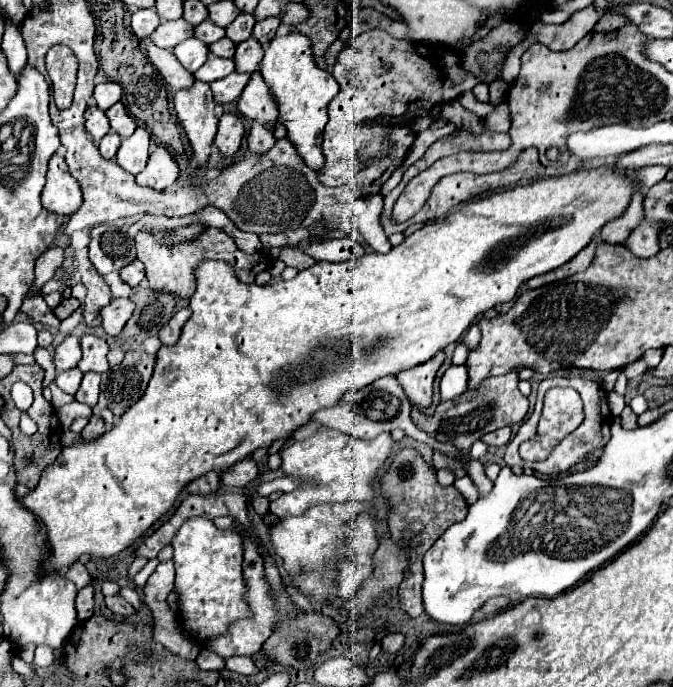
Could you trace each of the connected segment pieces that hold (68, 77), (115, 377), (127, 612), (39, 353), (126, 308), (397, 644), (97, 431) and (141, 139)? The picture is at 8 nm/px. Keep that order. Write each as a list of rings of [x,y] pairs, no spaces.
[[[53,46],[45,58],[47,72],[53,84],[57,84],[55,104],[59,108],[67,108],[73,100],[75,76],[77,76],[77,58],[67,46]]]
[[[127,352],[123,362],[109,370],[109,380],[105,384],[107,408],[115,414],[115,420],[123,416],[145,392],[155,368],[155,356],[145,352]]]
[[[121,594],[107,596],[107,598],[105,598],[105,604],[107,604],[107,608],[109,608],[113,614],[119,614],[119,616],[131,616],[131,614],[135,612],[133,606],[131,606]]]
[[[37,346],[37,350],[35,350],[33,358],[35,358],[35,362],[37,362],[37,364],[41,364],[41,368],[47,372],[47,380],[49,380],[49,386],[51,386],[51,382],[55,380],[55,374],[57,374],[55,366],[51,366],[51,364],[49,364],[49,362],[53,362],[53,358],[51,358],[51,350],[45,350],[45,348]]]
[[[117,298],[111,300],[111,304],[107,308],[103,308],[101,316],[103,316],[103,328],[109,336],[117,336],[123,326],[127,324],[127,320],[131,318],[135,310],[135,304],[129,298]]]
[[[389,632],[389,634],[385,634],[385,636],[381,638],[381,646],[383,646],[385,652],[391,652],[391,654],[399,652],[399,650],[403,648],[403,634],[399,634],[399,632]]]
[[[93,416],[93,418],[89,420],[89,424],[83,428],[81,436],[83,436],[85,442],[91,442],[91,440],[103,436],[103,432],[105,432],[105,424],[103,424],[101,416]]]
[[[137,128],[133,136],[125,138],[119,146],[117,152],[117,164],[129,172],[129,174],[139,174],[149,158],[149,132],[145,128]]]

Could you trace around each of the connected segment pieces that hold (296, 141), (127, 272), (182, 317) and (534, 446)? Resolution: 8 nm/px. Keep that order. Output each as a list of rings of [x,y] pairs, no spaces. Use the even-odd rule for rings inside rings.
[[[303,34],[275,36],[265,50],[261,62],[261,76],[269,86],[269,92],[279,108],[279,122],[287,130],[287,140],[295,146],[297,154],[303,158],[305,166],[313,172],[321,172],[325,166],[325,156],[321,150],[323,128],[327,124],[327,104],[337,94],[339,86],[327,70],[319,70],[313,62],[311,40]]]
[[[133,260],[131,264],[123,266],[119,274],[121,274],[121,280],[125,280],[129,286],[137,286],[145,278],[145,270],[139,260]]]
[[[183,308],[183,310],[179,310],[179,312],[161,328],[159,338],[161,338],[161,342],[163,342],[165,346],[177,344],[177,340],[179,340],[179,336],[181,336],[181,328],[183,328],[183,324],[189,320],[189,316],[191,316],[191,310],[189,310],[189,308]]]
[[[551,388],[544,397],[535,438],[521,444],[521,458],[531,462],[545,460],[555,444],[564,438],[566,430],[563,424],[570,424],[570,429],[572,425],[574,430],[583,420],[583,403],[579,393],[572,388]]]

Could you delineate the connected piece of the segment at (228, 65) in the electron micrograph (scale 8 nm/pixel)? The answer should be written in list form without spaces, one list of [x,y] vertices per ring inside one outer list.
[[[209,56],[207,62],[193,76],[195,76],[195,80],[201,80],[201,82],[207,82],[209,84],[209,82],[215,82],[215,80],[225,78],[233,70],[235,70],[233,60],[219,60],[217,56]]]

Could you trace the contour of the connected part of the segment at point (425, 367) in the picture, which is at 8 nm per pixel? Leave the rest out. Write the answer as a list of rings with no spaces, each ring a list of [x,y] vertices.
[[[437,352],[425,364],[403,370],[403,372],[399,372],[399,376],[395,376],[399,380],[399,384],[403,386],[403,390],[407,392],[407,398],[411,400],[411,404],[415,408],[419,408],[421,412],[425,412],[431,406],[433,380],[435,380],[435,374],[437,374],[439,366],[443,364],[443,360],[445,360],[445,354]]]

